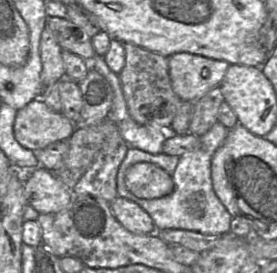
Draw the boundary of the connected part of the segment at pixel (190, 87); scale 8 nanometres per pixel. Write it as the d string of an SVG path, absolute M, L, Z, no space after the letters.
M190 53L168 57L169 76L175 94L182 101L195 102L215 87L219 87L230 64Z

